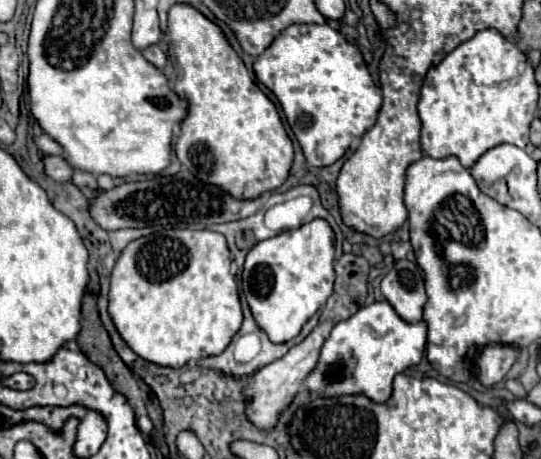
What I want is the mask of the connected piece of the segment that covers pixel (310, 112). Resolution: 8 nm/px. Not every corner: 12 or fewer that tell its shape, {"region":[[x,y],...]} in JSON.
{"region":[[292,24],[256,58],[310,166],[346,154],[382,104],[360,50]]}

